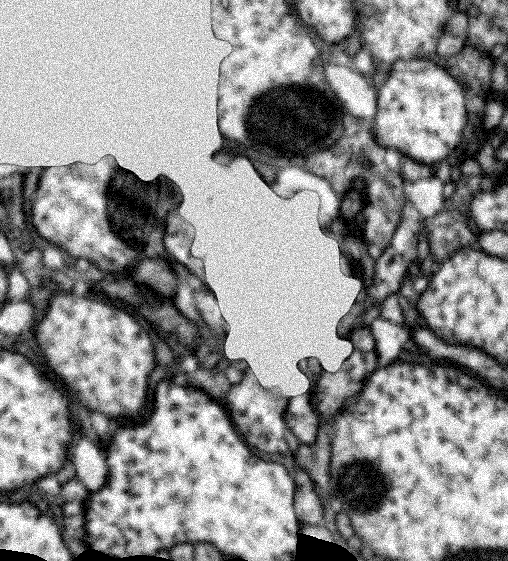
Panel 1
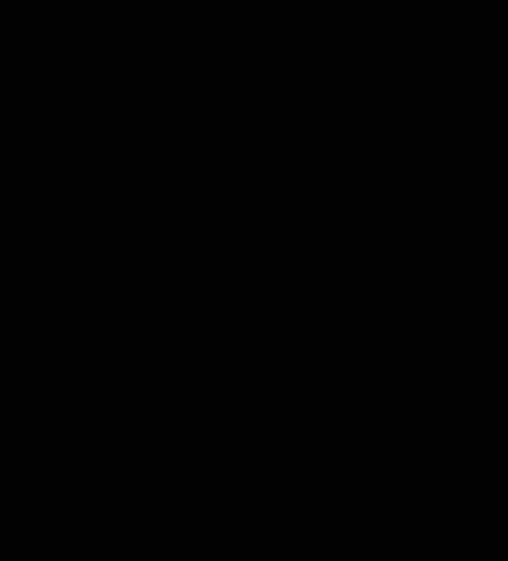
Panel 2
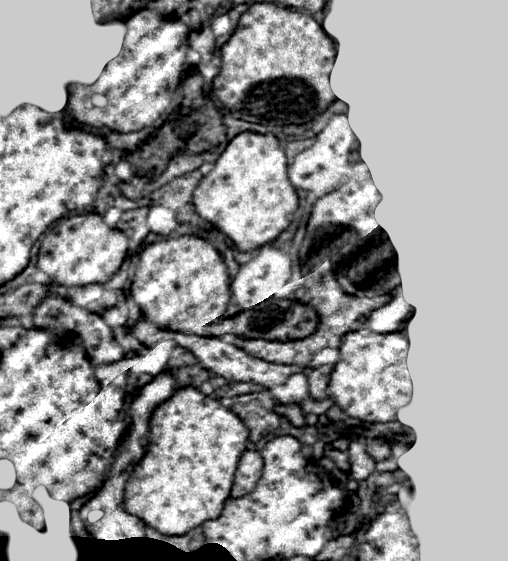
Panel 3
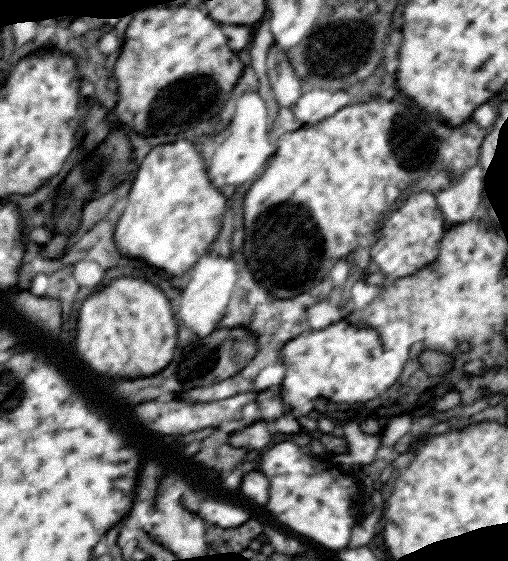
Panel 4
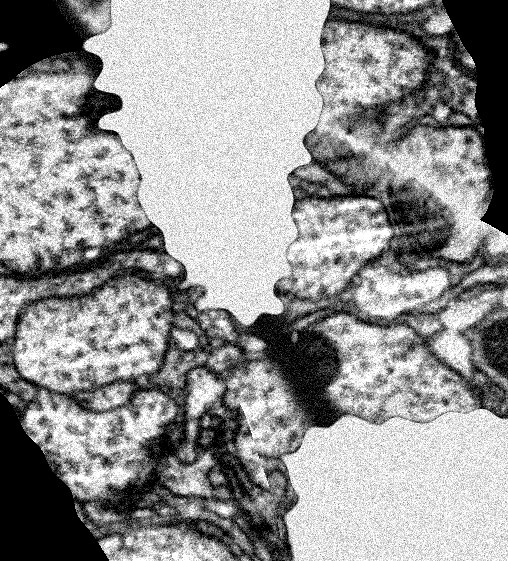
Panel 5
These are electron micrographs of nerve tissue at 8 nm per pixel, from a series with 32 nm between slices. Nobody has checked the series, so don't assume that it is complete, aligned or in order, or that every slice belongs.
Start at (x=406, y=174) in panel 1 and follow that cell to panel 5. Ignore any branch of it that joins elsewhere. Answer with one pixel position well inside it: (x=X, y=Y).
(x=219, y=359)

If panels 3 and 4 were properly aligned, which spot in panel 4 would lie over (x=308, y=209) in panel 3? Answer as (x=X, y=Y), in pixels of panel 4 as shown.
(x=240, y=204)

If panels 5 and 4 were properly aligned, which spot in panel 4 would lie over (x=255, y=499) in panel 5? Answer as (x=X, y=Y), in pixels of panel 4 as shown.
(x=400, y=393)

